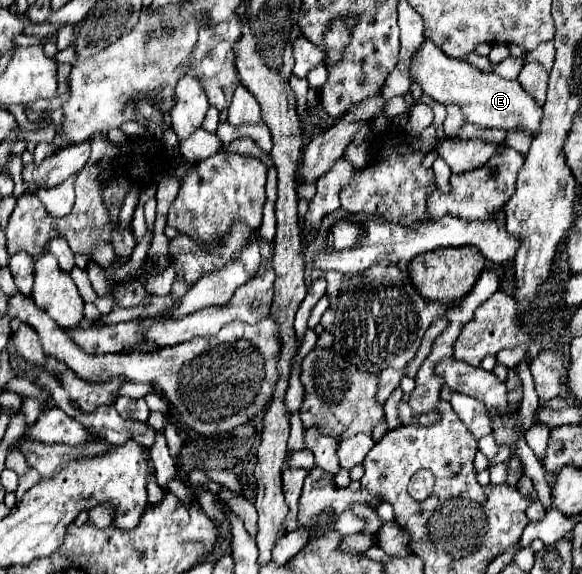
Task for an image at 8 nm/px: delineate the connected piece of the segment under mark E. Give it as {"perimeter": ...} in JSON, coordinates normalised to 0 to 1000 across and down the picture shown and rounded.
{"perimeter":[[[732,70],[722,87],[715,87],[704,129],[715,132],[729,164],[742,167],[756,181],[787,181],[801,202],[801,213],[818,216],[825,223],[866,223],[866,226],[911,226],[924,230],[931,213],[931,188],[918,181],[914,167],[897,157],[890,139],[869,139],[856,129],[835,129],[821,118],[808,115],[797,105],[784,105],[766,98],[756,84],[749,84],[739,70]]]}

